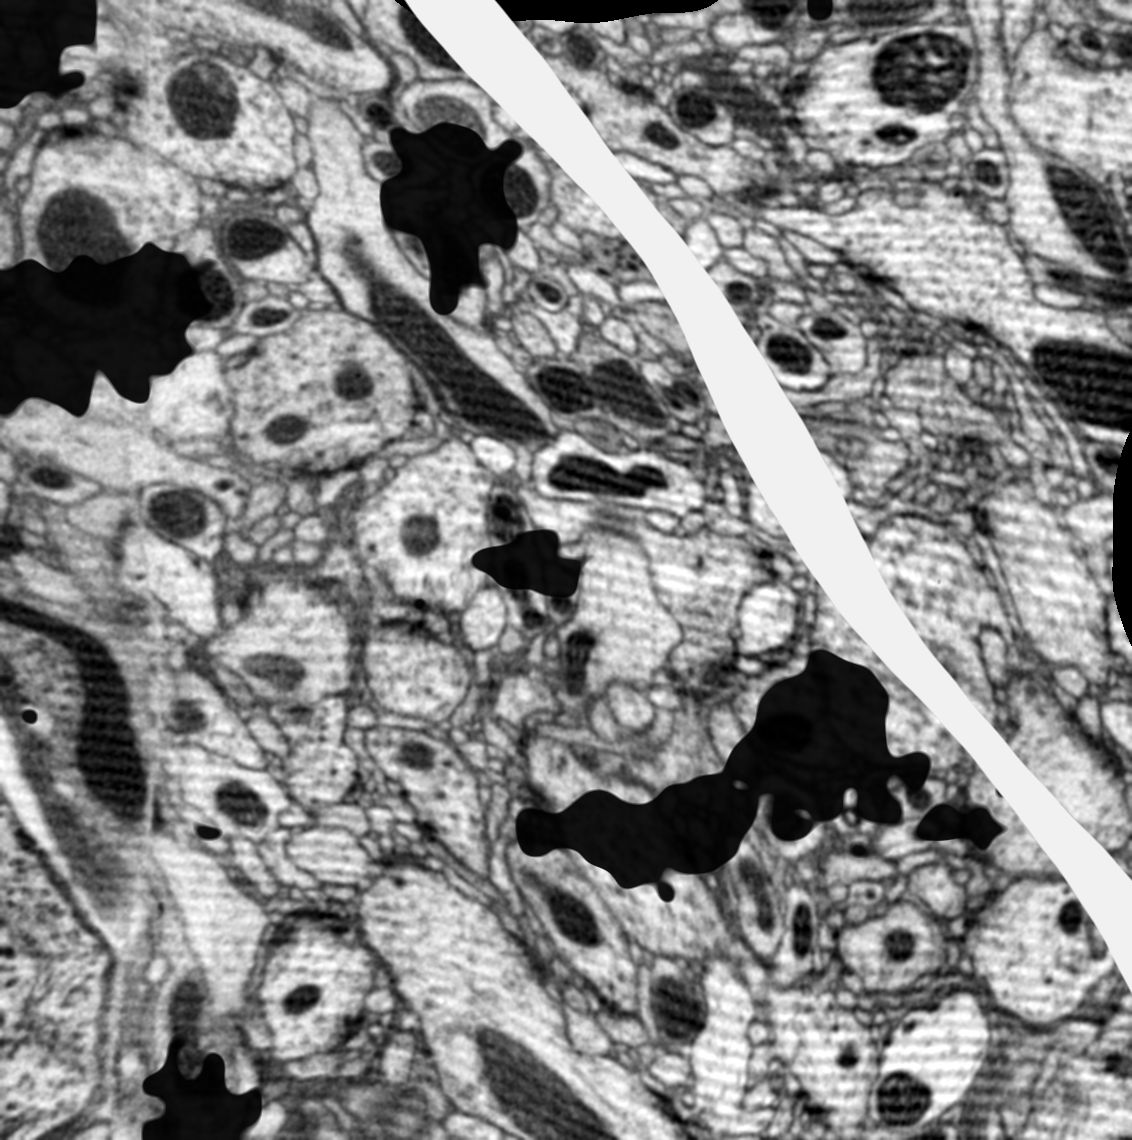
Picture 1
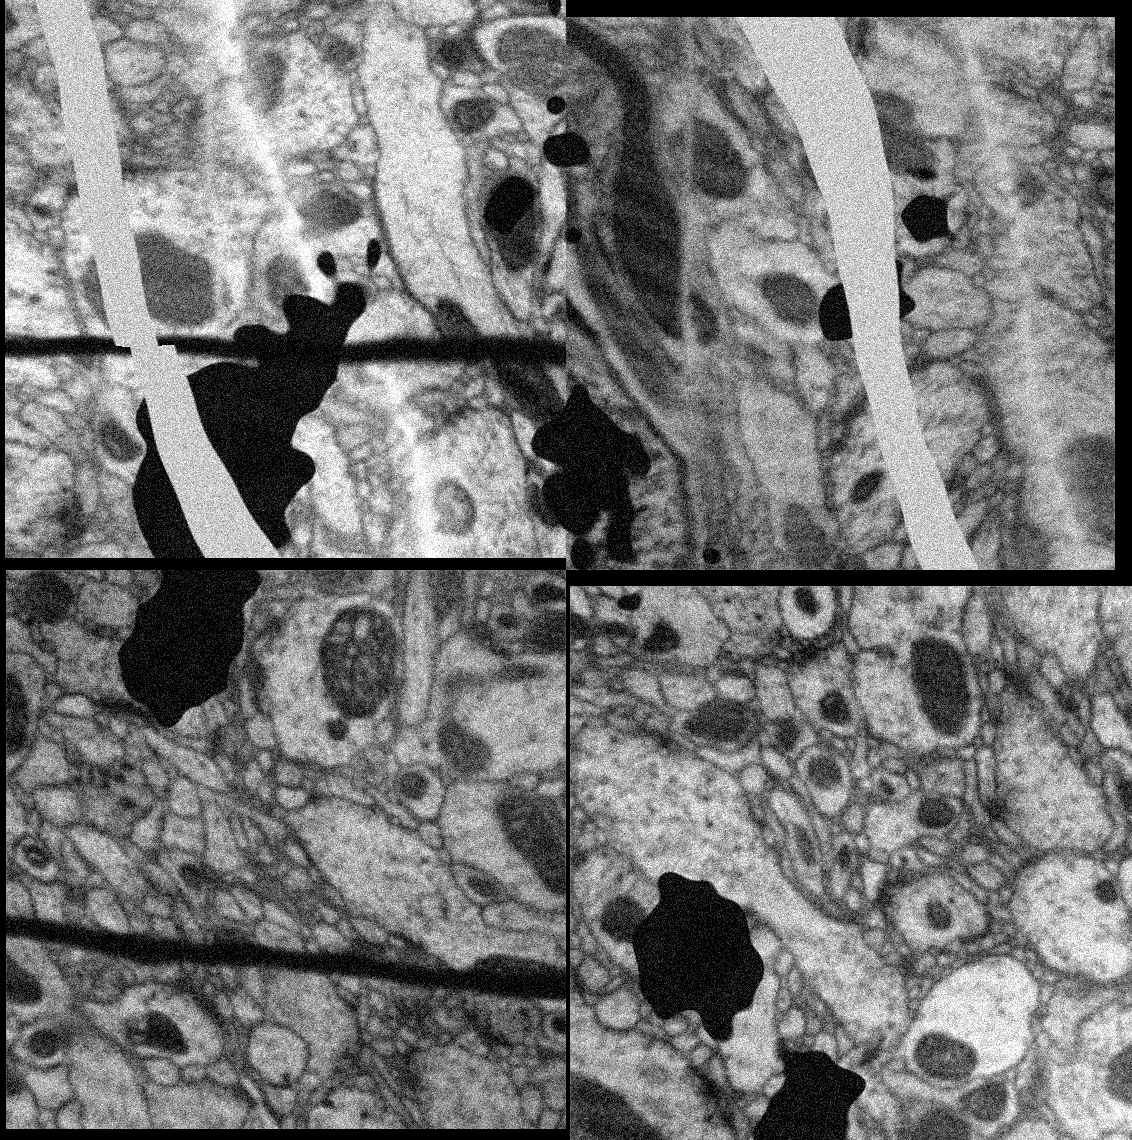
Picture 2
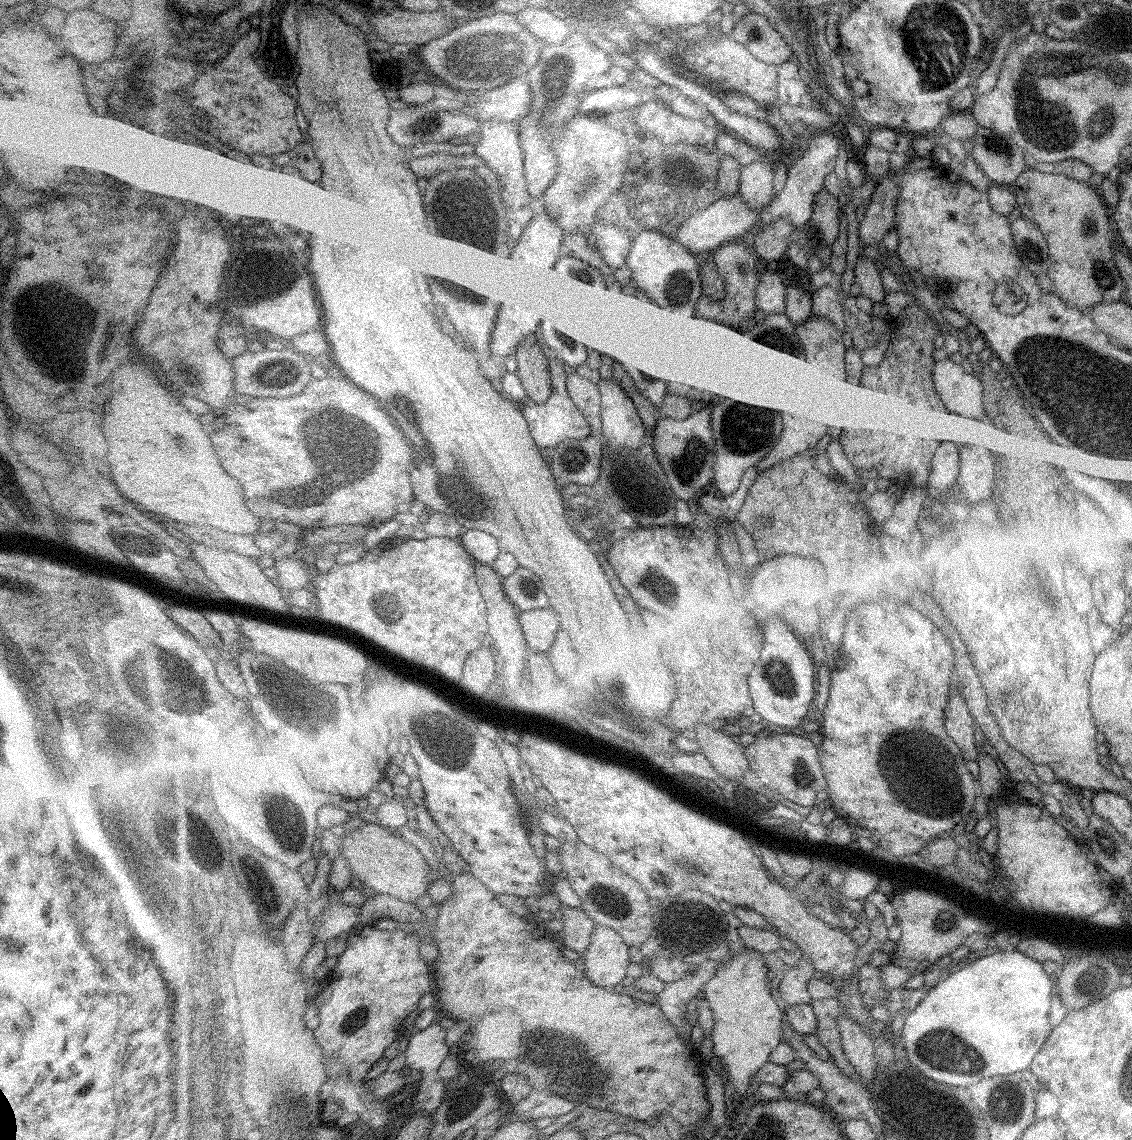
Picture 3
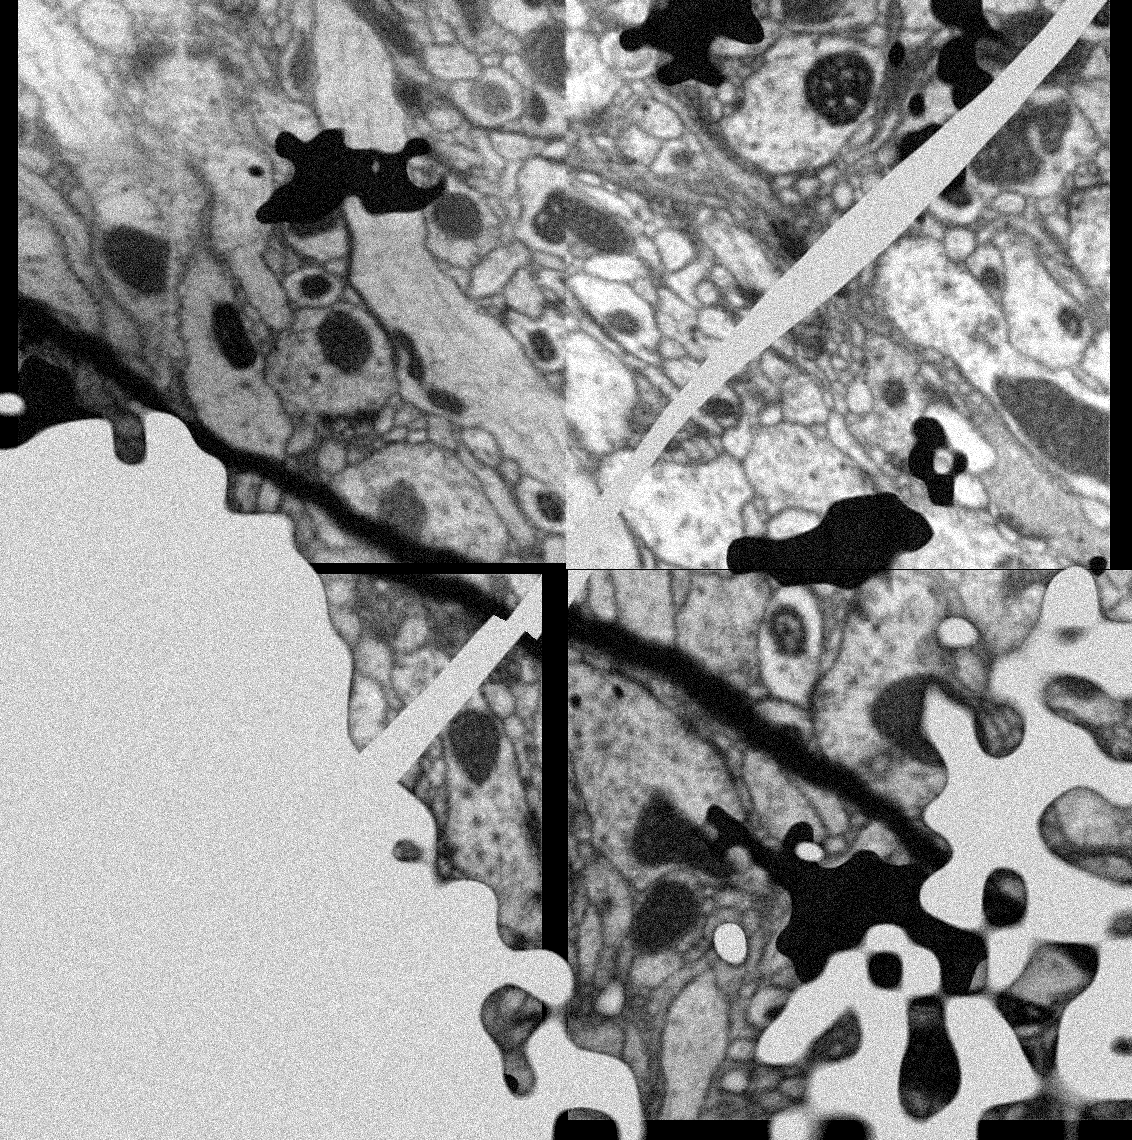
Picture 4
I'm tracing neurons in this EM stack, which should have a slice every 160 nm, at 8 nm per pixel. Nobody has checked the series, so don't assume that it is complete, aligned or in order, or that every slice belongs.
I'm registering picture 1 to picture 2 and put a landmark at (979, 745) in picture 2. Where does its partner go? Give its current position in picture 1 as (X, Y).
(968, 768)

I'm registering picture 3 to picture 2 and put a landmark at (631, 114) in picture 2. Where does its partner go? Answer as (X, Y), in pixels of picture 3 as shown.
(88, 651)

